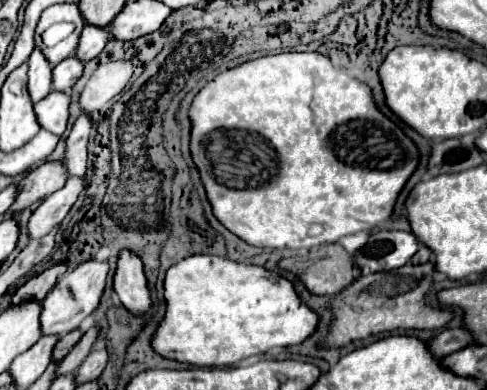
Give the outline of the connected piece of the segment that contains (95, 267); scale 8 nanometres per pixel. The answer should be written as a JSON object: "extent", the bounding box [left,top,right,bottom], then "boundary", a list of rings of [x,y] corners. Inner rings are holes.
{"extent":[40,261,108,335],"boundary":[[[86,261],[78,265],[74,271],[64,273],[58,283],[50,289],[46,299],[42,301],[42,313],[40,313],[40,329],[42,335],[66,335],[74,329],[80,327],[80,323],[94,313],[94,309],[100,303],[100,297],[104,293],[106,285],[106,275],[108,275],[108,263],[100,261]]]}

